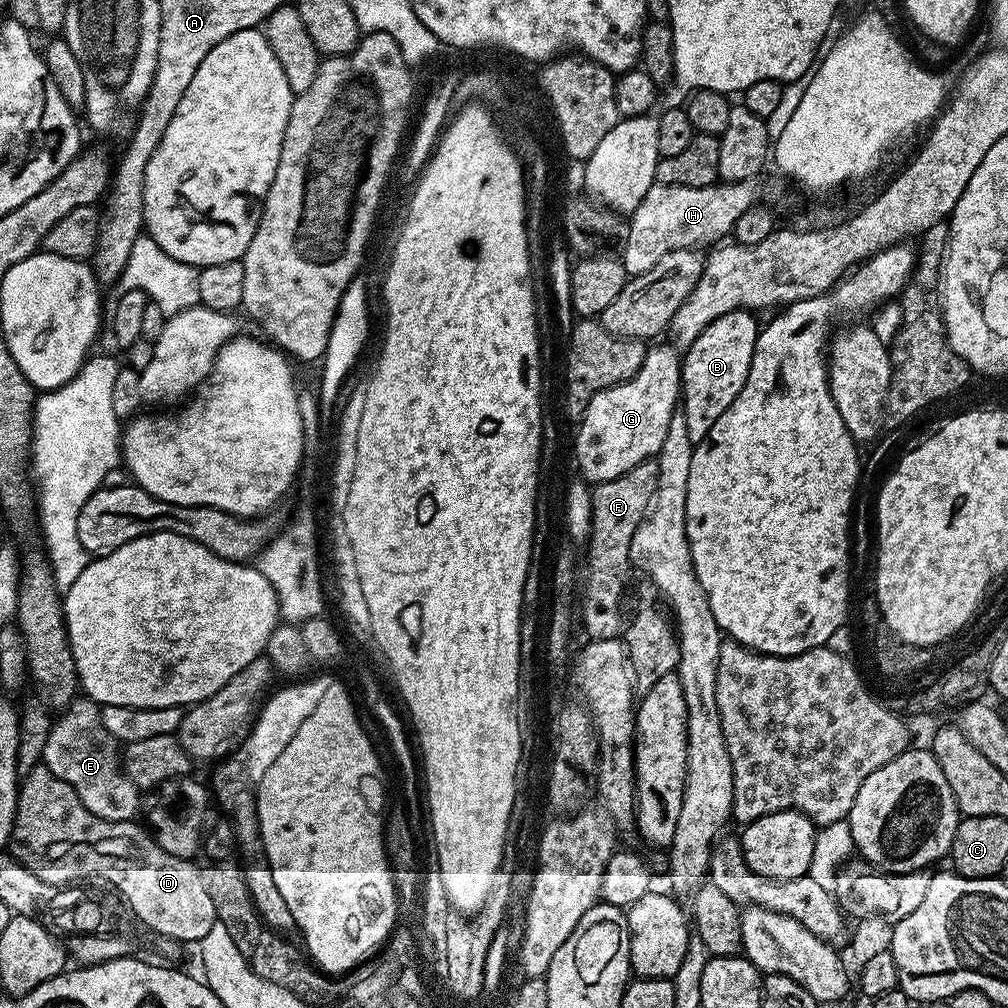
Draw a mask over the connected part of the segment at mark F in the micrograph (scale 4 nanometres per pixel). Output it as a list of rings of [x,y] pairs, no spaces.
[[[655,459],[644,460],[634,470],[626,470],[618,478],[605,484],[595,485],[592,493],[592,536],[588,539],[588,573],[584,576],[584,597],[578,600],[578,618],[584,622],[587,634],[594,640],[615,640],[621,635],[626,624],[626,616],[620,613],[620,599],[624,596],[624,583],[630,569],[630,540],[643,522],[652,506],[654,490],[658,486],[658,466]]]

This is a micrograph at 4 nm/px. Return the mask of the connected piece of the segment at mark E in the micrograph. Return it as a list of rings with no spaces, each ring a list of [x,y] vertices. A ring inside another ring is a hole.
[[[76,698],[63,709],[46,738],[42,764],[76,791],[90,814],[106,822],[135,821],[142,808],[142,792],[129,782],[118,763],[118,744],[103,728],[101,709],[87,698]]]

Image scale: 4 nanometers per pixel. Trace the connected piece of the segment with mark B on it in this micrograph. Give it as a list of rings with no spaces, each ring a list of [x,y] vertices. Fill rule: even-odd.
[[[735,308],[730,314],[722,314],[722,318],[714,318],[698,338],[683,353],[680,365],[680,391],[682,393],[682,411],[686,418],[686,431],[694,442],[706,438],[710,434],[710,426],[726,414],[730,402],[738,398],[742,386],[746,386],[746,378],[750,374],[750,362],[754,358],[754,346],[758,335],[758,323],[751,311]]]

